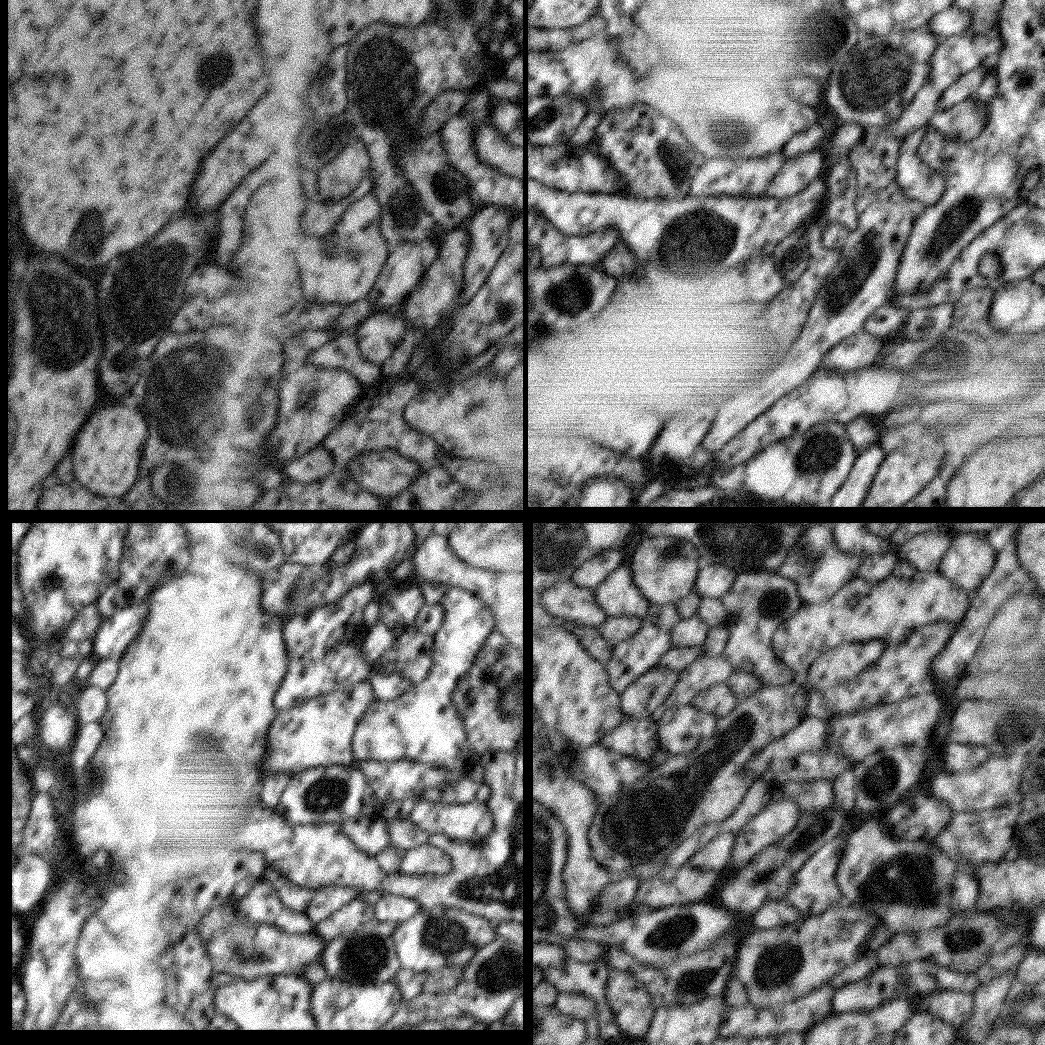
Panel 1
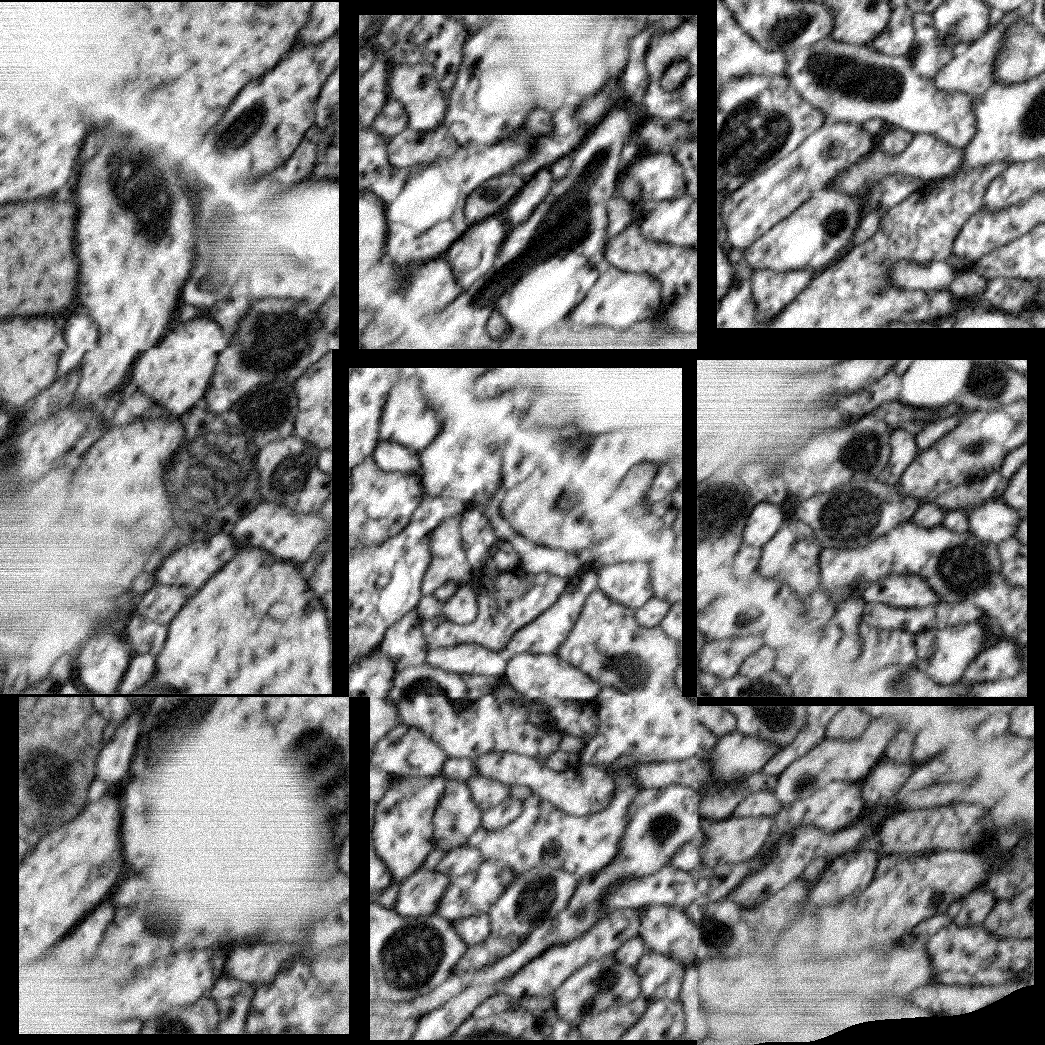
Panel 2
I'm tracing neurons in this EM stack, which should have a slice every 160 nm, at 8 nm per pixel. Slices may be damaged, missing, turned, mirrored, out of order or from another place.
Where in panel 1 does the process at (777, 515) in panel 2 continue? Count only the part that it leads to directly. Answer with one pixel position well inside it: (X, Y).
(714, 581)

